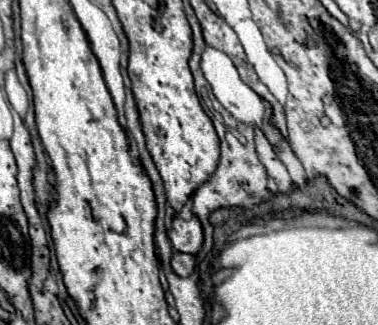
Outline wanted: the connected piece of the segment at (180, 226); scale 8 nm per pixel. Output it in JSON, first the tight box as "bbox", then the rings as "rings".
{"bbox":[167,217,203,255],"rings":[[[175,217],[171,231],[167,231],[167,237],[175,251],[195,255],[203,243],[203,229],[197,217],[191,217],[191,221],[183,221]]]}

